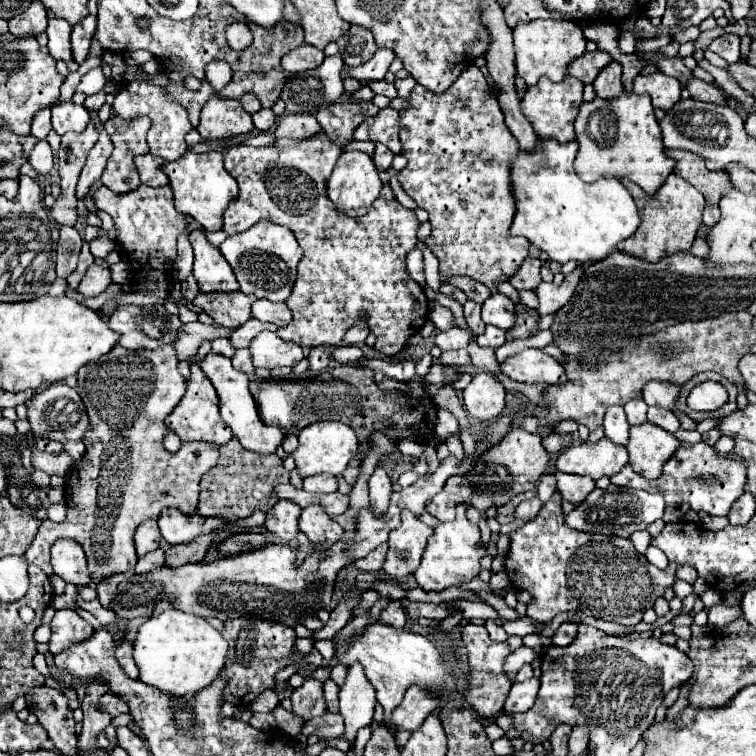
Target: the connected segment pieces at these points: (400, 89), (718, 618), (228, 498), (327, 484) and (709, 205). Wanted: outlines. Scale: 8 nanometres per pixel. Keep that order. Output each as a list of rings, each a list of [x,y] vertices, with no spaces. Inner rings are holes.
[[[411,76],[404,79],[396,79],[394,82],[398,96],[402,98],[407,98],[416,84],[417,82]]]
[[[716,604],[716,606],[708,608],[708,626],[710,626],[710,628],[718,628],[718,626],[722,626],[722,624],[732,622],[732,620],[738,618],[738,616],[740,616],[740,608]]]
[[[236,438],[228,444],[218,446],[220,458],[214,468],[210,468],[200,480],[200,502],[198,514],[202,516],[222,516],[226,520],[232,518],[248,518],[256,510],[268,512],[278,500],[274,496],[274,488],[278,482],[290,482],[290,472],[282,466],[282,460],[276,454],[258,454],[240,446]]]
[[[318,474],[304,478],[306,492],[336,492],[336,476],[332,474]]]
[[[666,150],[666,156],[676,160],[674,174],[682,176],[688,180],[696,190],[700,190],[706,198],[706,208],[704,208],[704,224],[714,226],[720,220],[720,196],[726,194],[730,188],[726,172],[714,172],[708,170],[704,160],[692,152],[686,150]]]

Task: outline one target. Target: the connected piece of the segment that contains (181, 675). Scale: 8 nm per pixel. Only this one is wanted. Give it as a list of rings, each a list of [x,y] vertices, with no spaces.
[[[170,608],[148,618],[134,642],[134,660],[140,668],[140,680],[172,696],[192,696],[218,678],[226,664],[228,642],[204,618]]]

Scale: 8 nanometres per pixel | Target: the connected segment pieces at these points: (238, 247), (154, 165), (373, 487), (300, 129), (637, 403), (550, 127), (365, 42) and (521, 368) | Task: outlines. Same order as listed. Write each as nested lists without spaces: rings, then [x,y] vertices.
[[[260,220],[246,232],[226,238],[220,244],[220,252],[232,266],[242,292],[254,294],[256,298],[268,298],[272,302],[284,302],[290,296],[296,280],[296,264],[302,258],[302,248],[288,228]]]
[[[140,154],[134,158],[136,162],[136,168],[138,168],[138,174],[140,174],[140,180],[148,186],[164,186],[168,184],[168,176],[162,172],[162,164],[164,160],[162,158],[156,158],[152,154]]]
[[[376,466],[372,478],[370,478],[370,508],[374,514],[382,514],[388,508],[390,502],[390,492],[392,492],[392,480],[386,474],[382,466]]]
[[[282,114],[280,122],[276,124],[274,136],[286,138],[306,138],[320,132],[320,124],[310,114]]]
[[[636,398],[636,400],[630,400],[626,406],[626,416],[628,416],[628,422],[634,426],[634,424],[644,424],[646,422],[646,402],[642,398]]]
[[[566,76],[562,82],[550,82],[548,78],[540,78],[536,86],[530,86],[522,98],[522,112],[526,112],[528,120],[534,126],[534,132],[546,140],[554,138],[558,142],[570,142],[576,140],[574,136],[574,116],[578,114],[578,108],[582,104],[582,88],[584,84],[580,80],[574,80],[574,76]]]
[[[352,26],[346,36],[338,38],[338,46],[340,46],[340,56],[344,58],[346,66],[358,66],[370,60],[374,52],[378,50],[372,38],[372,32],[362,26]]]
[[[526,348],[520,354],[506,358],[500,364],[500,370],[512,380],[528,384],[558,384],[562,380],[566,382],[564,366],[538,348]]]

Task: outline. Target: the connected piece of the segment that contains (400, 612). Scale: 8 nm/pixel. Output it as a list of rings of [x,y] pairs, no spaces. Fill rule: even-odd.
[[[392,600],[386,610],[380,614],[380,622],[386,626],[394,626],[394,628],[404,628],[406,624],[406,612],[404,606],[398,600]]]

